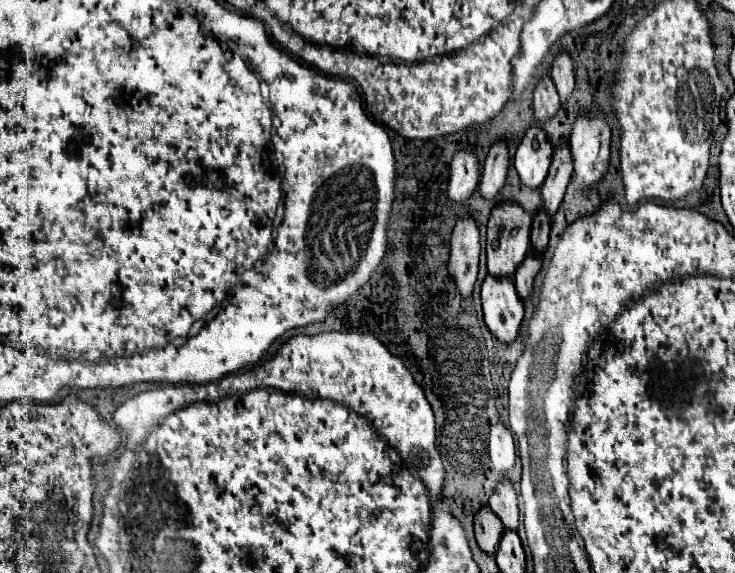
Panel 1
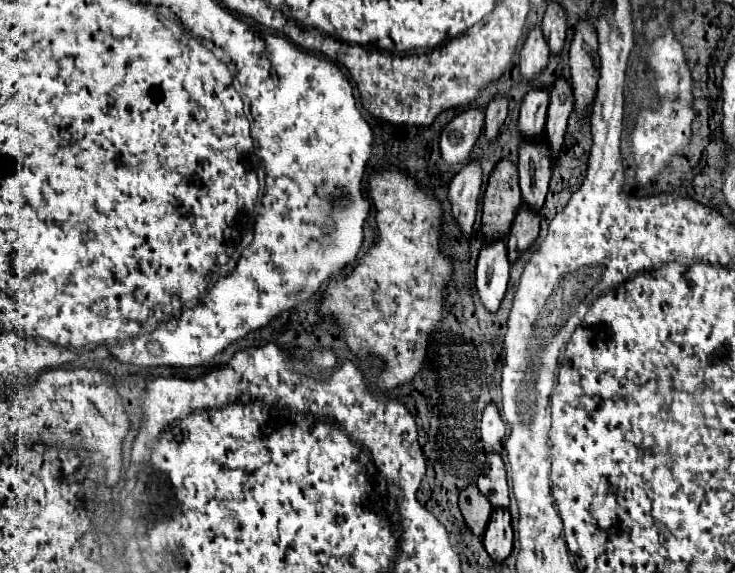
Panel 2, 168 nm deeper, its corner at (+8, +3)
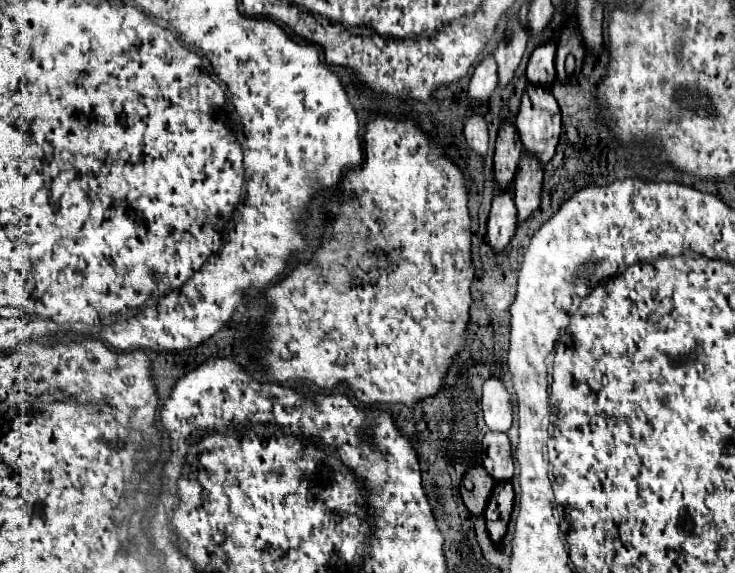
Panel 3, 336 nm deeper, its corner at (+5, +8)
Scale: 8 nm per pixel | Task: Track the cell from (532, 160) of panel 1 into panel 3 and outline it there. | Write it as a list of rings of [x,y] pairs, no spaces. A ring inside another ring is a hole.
[[[552,41],[542,45],[542,47],[538,47],[530,55],[528,69],[526,69],[526,77],[528,77],[530,85],[550,91],[550,87],[552,87],[552,83],[556,79],[554,55],[556,55],[556,43],[552,43]]]

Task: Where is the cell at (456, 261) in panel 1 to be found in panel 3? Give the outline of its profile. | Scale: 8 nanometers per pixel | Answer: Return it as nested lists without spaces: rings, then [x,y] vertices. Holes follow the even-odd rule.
[[[472,115],[466,119],[464,123],[464,137],[470,149],[474,149],[478,155],[486,155],[488,149],[488,127],[484,117],[480,115]]]

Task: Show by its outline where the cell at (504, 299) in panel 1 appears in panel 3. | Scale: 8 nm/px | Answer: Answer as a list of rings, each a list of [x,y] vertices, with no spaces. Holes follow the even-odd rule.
[[[496,195],[488,219],[488,239],[496,255],[502,255],[516,233],[516,207],[512,195]]]

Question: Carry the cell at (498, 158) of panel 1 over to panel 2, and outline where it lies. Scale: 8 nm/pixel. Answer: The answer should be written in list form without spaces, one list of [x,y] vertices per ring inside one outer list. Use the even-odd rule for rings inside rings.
[[[497,94],[485,108],[485,136],[489,142],[493,142],[499,134],[499,126],[507,118],[507,96]]]

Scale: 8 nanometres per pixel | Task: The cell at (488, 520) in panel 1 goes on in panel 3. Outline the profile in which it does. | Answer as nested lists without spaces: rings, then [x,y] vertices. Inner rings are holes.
[[[472,467],[464,473],[462,485],[460,485],[460,495],[464,505],[472,515],[482,515],[488,503],[488,497],[494,489],[492,477],[484,471],[484,467]]]

